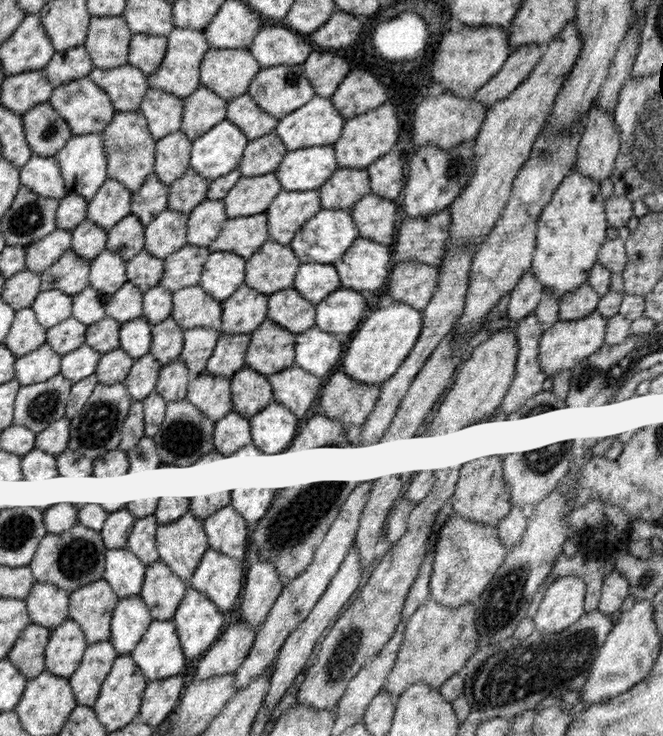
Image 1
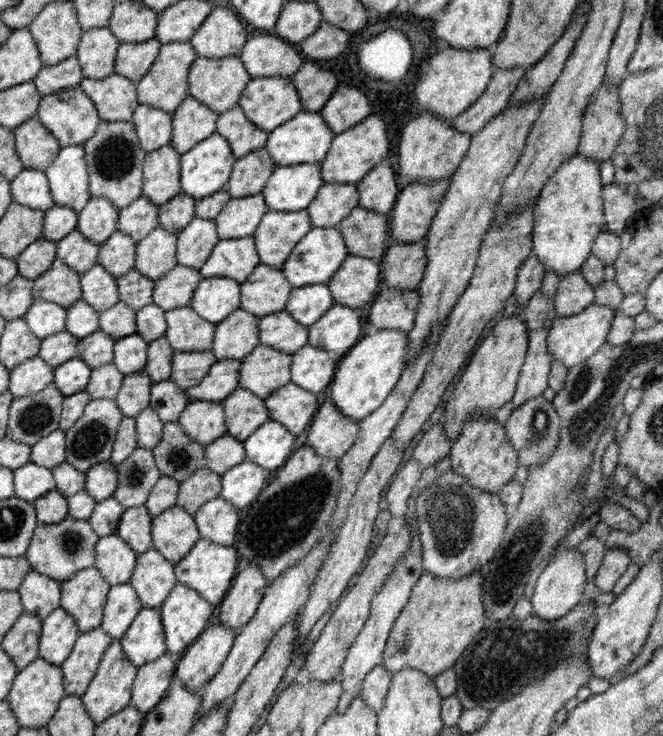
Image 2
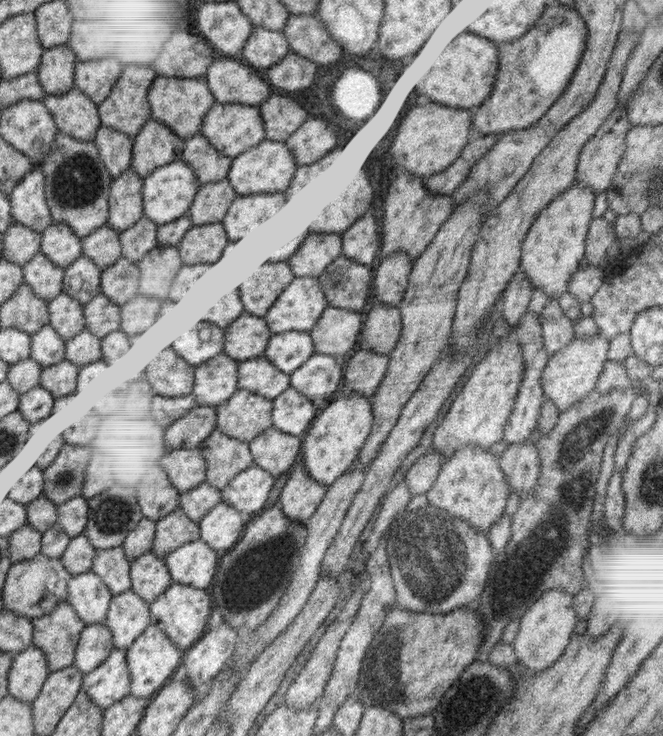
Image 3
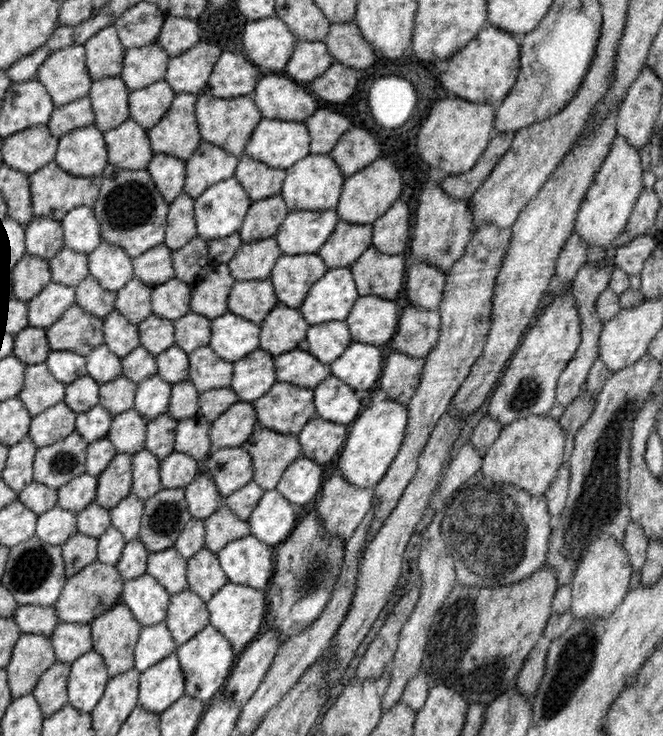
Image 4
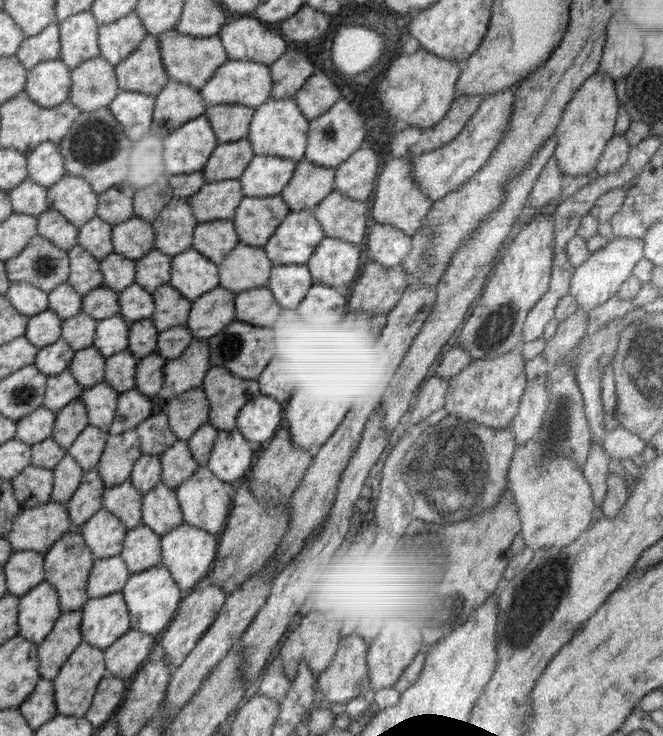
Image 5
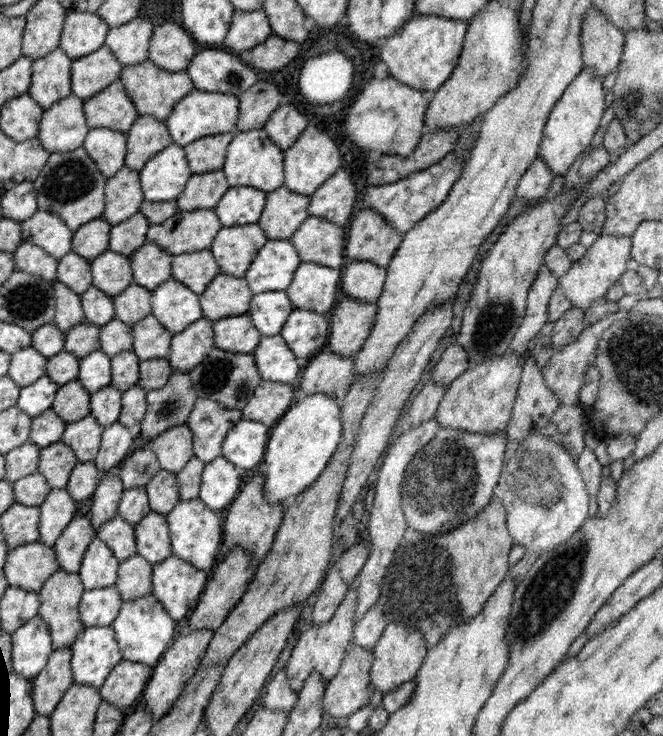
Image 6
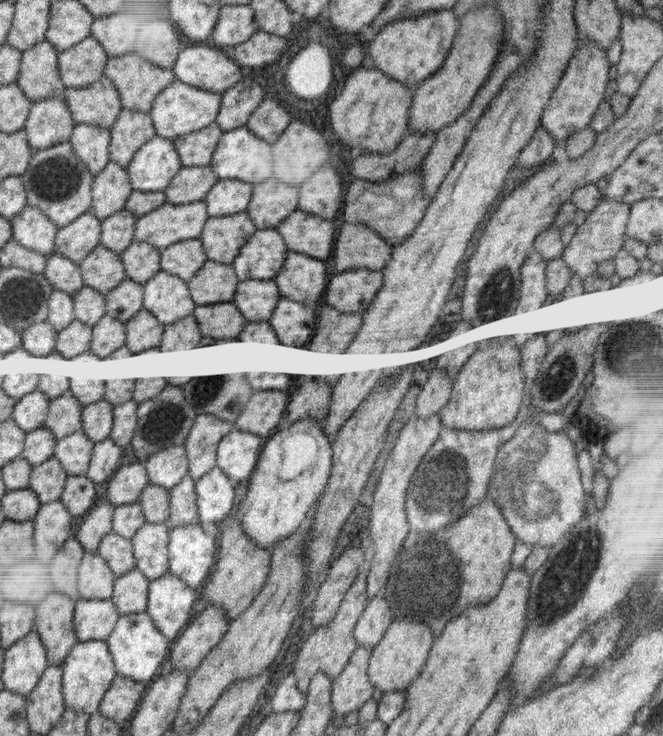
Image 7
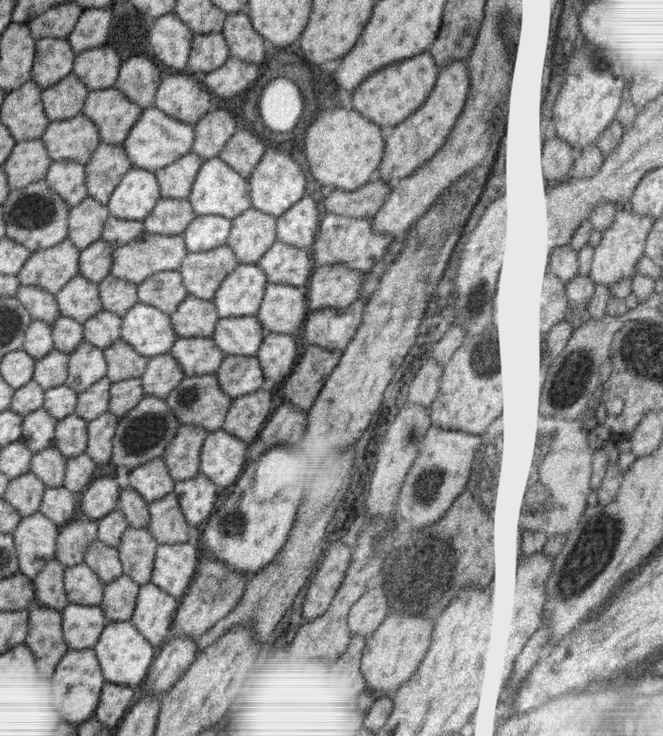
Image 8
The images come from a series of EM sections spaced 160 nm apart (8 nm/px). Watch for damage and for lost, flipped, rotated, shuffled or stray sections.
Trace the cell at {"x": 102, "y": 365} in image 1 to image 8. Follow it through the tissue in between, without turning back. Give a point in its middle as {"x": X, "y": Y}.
{"x": 38, "y": 428}

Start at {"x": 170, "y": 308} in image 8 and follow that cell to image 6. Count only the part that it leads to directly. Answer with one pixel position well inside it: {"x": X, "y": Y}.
{"x": 196, "y": 269}

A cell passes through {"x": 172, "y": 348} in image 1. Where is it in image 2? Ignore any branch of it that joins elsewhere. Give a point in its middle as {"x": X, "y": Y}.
{"x": 160, "y": 355}

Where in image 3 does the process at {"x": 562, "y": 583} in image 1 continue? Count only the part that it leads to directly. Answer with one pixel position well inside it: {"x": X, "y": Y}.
{"x": 545, "y": 630}

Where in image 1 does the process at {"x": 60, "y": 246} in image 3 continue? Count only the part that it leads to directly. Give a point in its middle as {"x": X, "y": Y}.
{"x": 111, "y": 205}

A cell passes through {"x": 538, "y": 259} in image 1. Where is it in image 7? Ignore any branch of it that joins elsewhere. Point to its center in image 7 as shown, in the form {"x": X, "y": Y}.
{"x": 584, "y": 86}

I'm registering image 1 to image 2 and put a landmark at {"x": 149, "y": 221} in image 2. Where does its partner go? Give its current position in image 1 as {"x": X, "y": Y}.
{"x": 147, "y": 209}

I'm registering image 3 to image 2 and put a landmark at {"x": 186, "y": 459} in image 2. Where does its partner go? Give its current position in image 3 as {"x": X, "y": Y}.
{"x": 171, "y": 499}

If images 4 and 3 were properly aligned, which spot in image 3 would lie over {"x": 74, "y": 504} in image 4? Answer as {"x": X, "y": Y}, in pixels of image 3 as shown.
{"x": 15, "y": 499}

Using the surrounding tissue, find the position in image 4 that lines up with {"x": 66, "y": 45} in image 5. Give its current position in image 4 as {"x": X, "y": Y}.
{"x": 85, "y": 115}

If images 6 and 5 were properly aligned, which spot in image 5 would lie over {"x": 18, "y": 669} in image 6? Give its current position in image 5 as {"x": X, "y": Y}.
{"x": 17, "y": 635}

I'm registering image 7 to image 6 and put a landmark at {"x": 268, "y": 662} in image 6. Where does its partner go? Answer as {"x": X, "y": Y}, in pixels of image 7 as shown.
{"x": 271, "y": 680}

